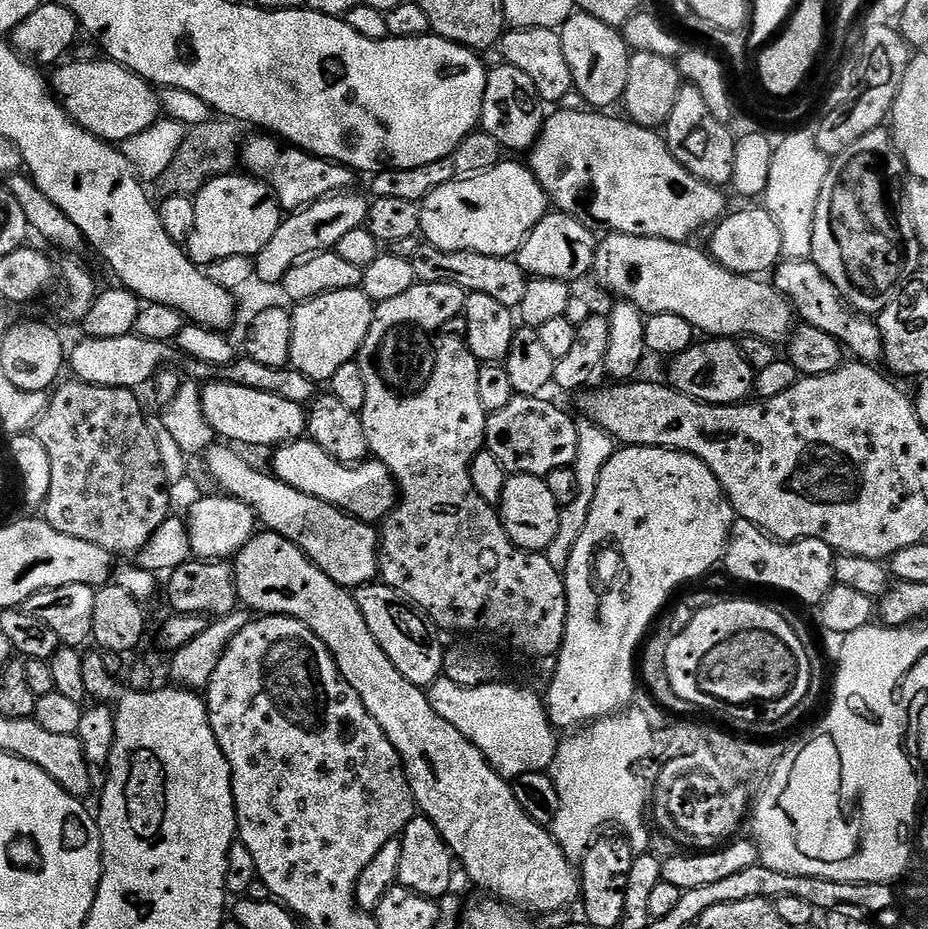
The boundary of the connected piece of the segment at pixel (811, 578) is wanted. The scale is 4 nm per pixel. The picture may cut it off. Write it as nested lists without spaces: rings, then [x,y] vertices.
[[[737,519],[732,526],[732,533],[728,535],[728,547],[724,549],[723,567],[728,567],[728,572],[736,580],[741,580],[744,584],[765,584],[768,588],[777,588],[780,592],[789,592],[792,596],[797,596],[804,604],[818,606],[826,598],[826,594],[836,583],[836,557],[826,542],[817,540],[793,540],[791,542],[781,542],[772,539],[768,533],[754,526],[750,522]]]

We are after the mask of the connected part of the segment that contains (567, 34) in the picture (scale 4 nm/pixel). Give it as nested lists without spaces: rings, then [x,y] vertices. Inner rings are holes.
[[[577,11],[559,29],[562,38],[562,50],[566,54],[566,63],[570,66],[572,86],[575,95],[584,99],[585,105],[592,110],[608,110],[611,104],[619,105],[624,99],[626,90],[626,74],[630,70],[630,49],[624,41],[624,33],[619,28],[606,26],[606,22],[598,22],[598,18]]]

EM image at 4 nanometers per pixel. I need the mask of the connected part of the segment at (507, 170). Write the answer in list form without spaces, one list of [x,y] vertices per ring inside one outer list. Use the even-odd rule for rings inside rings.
[[[501,162],[474,178],[438,186],[419,206],[420,231],[434,247],[512,258],[549,211],[550,201],[527,163]]]

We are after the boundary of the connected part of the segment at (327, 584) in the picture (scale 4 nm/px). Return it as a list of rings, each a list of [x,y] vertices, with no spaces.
[[[267,530],[257,531],[252,540],[246,542],[246,546],[234,558],[234,571],[236,574],[236,589],[240,595],[240,604],[245,609],[265,616],[293,616],[294,619],[301,620],[323,642],[326,650],[330,650],[330,654],[334,658],[342,678],[351,686],[354,694],[358,694],[358,698],[362,698],[362,706],[366,706],[370,718],[374,718],[374,722],[378,722],[378,726],[382,726],[382,734],[386,734],[386,738],[390,738],[394,750],[398,750],[400,761],[404,763],[404,773],[412,791],[415,807],[419,809],[427,820],[434,822],[438,834],[442,834],[442,838],[448,843],[448,849],[452,851],[459,867],[460,864],[464,867],[465,874],[484,891],[481,893],[502,900],[505,904],[513,905],[521,910],[533,908],[536,912],[560,912],[567,904],[577,903],[580,900],[580,882],[577,869],[571,861],[564,857],[564,852],[558,846],[555,836],[552,835],[545,825],[534,822],[529,818],[526,810],[522,810],[522,806],[518,806],[518,798],[514,798],[514,790],[511,783],[505,777],[499,776],[490,766],[490,762],[486,762],[484,755],[469,740],[462,738],[462,734],[458,734],[458,730],[454,730],[454,726],[450,726],[450,722],[446,722],[446,718],[442,718],[442,714],[438,714],[438,710],[434,710],[434,706],[430,706],[427,691],[414,686],[414,682],[410,682],[406,678],[402,678],[402,674],[398,674],[398,666],[394,666],[394,662],[390,662],[390,658],[386,658],[386,650],[382,650],[382,646],[378,646],[377,640],[374,639],[374,634],[370,634],[370,626],[366,626],[366,618],[362,618],[362,610],[358,610],[358,602],[349,589],[343,588],[341,584],[331,580],[302,549],[294,546],[294,542],[282,538],[277,532],[269,532]]]

